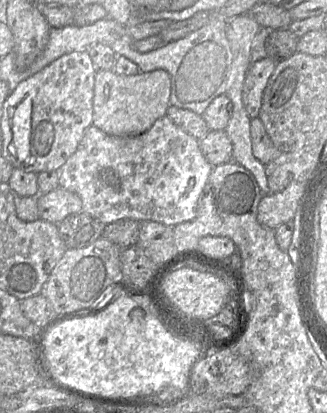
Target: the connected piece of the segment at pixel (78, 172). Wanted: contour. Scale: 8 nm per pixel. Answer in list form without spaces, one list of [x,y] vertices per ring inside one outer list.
[[[165,115],[157,119],[148,131],[135,137],[111,136],[92,124],[85,130],[76,151],[58,169],[58,183],[59,187],[81,198],[82,212],[105,225],[132,219],[139,222],[156,221],[174,227],[196,217],[199,198],[213,167],[202,154],[199,140]]]

